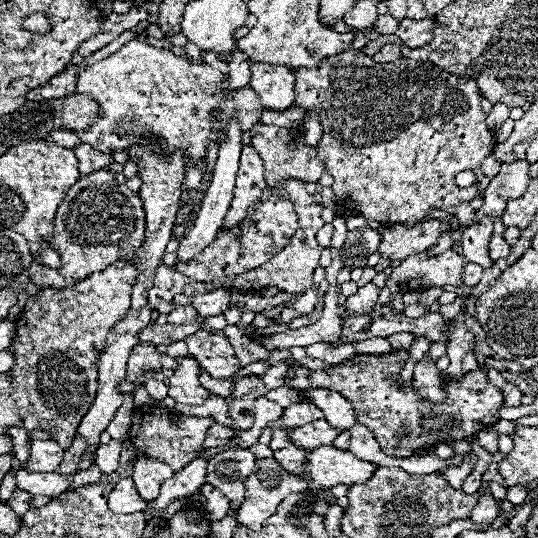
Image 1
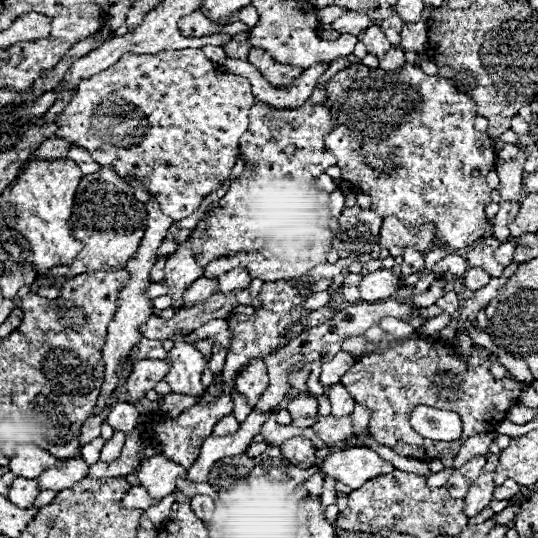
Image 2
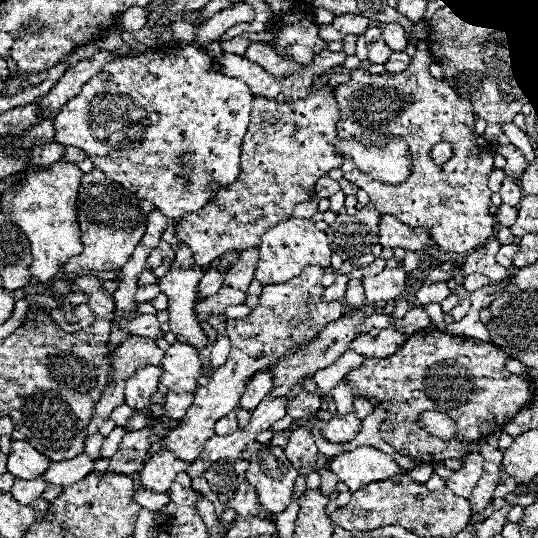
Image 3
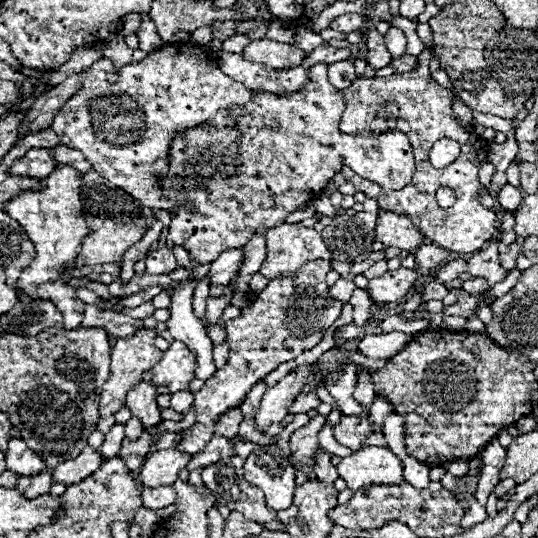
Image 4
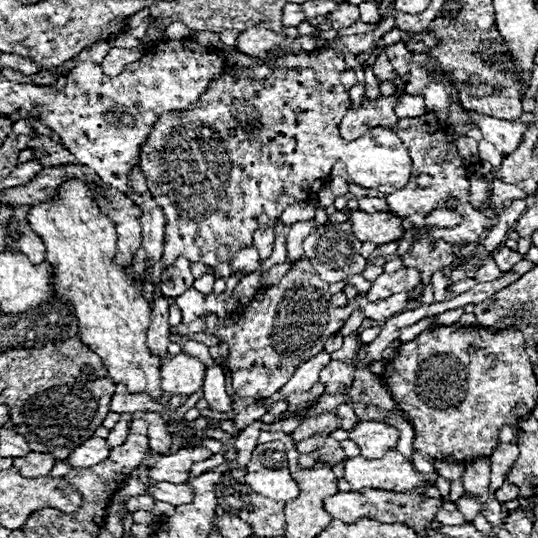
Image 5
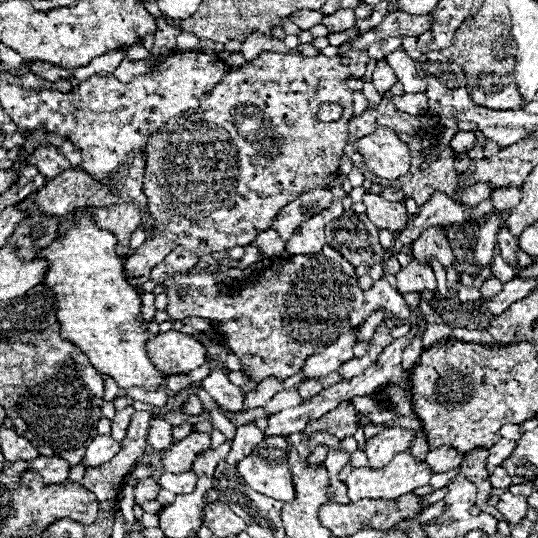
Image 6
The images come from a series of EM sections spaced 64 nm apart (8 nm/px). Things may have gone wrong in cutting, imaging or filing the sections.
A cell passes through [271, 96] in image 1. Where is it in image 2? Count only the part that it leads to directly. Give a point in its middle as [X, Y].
[281, 75]

